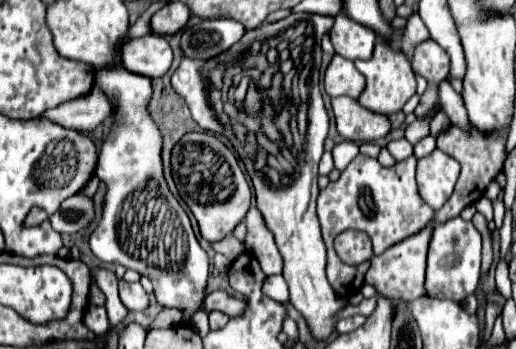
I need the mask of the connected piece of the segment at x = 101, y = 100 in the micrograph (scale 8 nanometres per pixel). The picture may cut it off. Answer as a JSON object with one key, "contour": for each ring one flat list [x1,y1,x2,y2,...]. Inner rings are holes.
{"contour":[[94,86,92,92,88,92,86,96,64,102,58,108,46,110,42,116,64,128,74,128,78,132,92,132,110,114,112,114,112,102,106,100,104,92,100,92,100,88]]}

